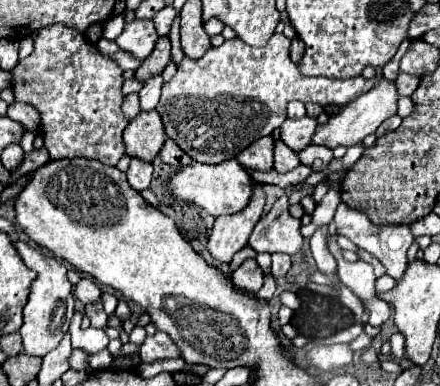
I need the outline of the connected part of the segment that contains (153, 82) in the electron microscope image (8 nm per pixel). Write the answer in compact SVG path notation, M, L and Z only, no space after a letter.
M155 75L155 77L145 81L143 89L139 91L141 111L151 111L151 109L157 107L159 95L161 95L161 85L163 85L163 75Z

